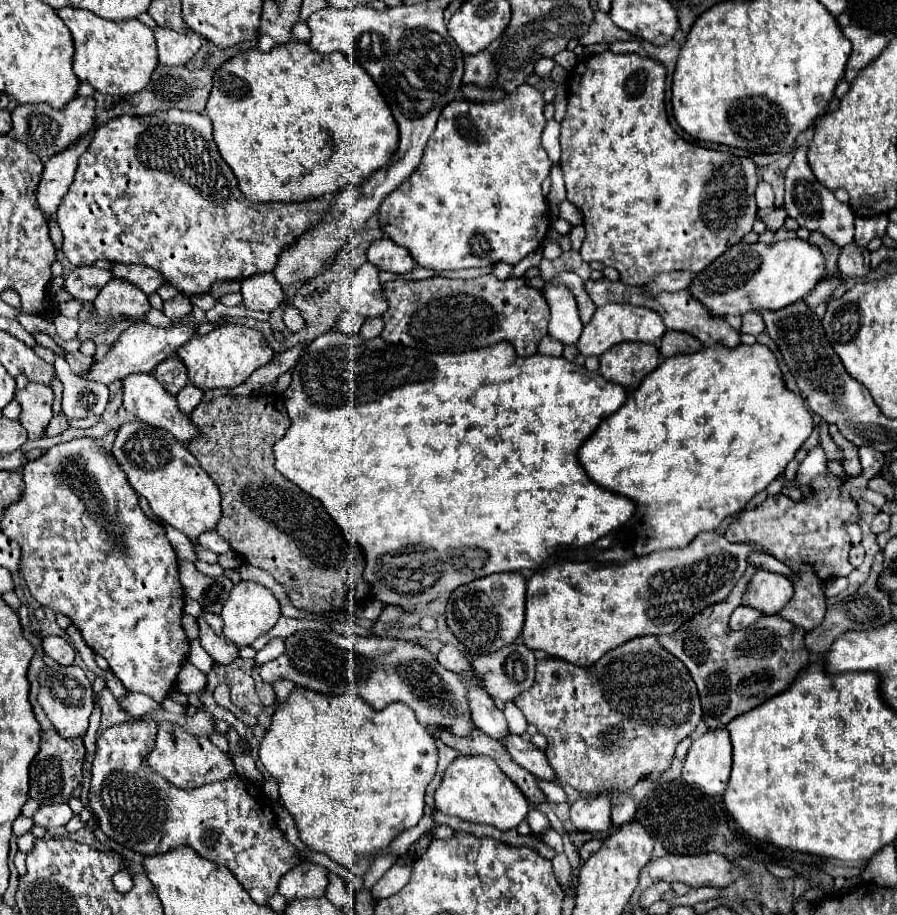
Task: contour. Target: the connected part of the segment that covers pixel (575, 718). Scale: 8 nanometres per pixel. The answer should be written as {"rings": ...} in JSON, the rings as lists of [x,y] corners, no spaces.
{"rings":[[[635,637],[607,651],[591,667],[577,667],[557,657],[537,659],[535,685],[517,695],[515,705],[547,739],[545,753],[557,779],[583,793],[631,793],[641,777],[665,773],[677,743],[689,737],[703,717],[697,687],[687,667],[667,653],[655,637]]]}

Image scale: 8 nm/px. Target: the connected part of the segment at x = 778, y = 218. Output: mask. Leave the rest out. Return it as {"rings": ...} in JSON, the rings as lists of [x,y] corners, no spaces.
{"rings":[[[775,207],[769,215],[763,217],[763,221],[767,223],[767,227],[769,227],[771,231],[781,229],[781,225],[783,225],[785,219],[787,219],[787,211],[785,211],[785,207]]]}

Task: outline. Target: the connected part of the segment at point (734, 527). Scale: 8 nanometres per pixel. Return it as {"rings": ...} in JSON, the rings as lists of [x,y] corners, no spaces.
{"rings":[[[833,473],[817,477],[811,483],[813,495],[801,501],[793,501],[787,495],[769,495],[755,509],[745,509],[725,531],[725,537],[733,543],[753,543],[759,545],[767,555],[789,565],[793,571],[799,571],[799,579],[793,583],[793,599],[779,611],[783,619],[801,627],[805,631],[815,629],[825,615],[825,593],[821,589],[823,579],[827,577],[847,577],[853,571],[849,563],[851,541],[841,529],[845,521],[857,521],[861,511],[857,501],[841,501],[837,487],[841,479]]]}

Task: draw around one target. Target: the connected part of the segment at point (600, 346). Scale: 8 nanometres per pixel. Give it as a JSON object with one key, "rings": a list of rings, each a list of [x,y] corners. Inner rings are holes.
{"rings":[[[609,303],[609,305],[597,307],[593,319],[587,325],[583,325],[583,333],[577,341],[577,347],[585,357],[589,357],[589,355],[599,357],[609,347],[623,343],[623,341],[643,341],[643,343],[655,345],[655,343],[659,343],[663,333],[665,333],[665,325],[657,311],[651,311],[647,307],[625,305],[625,303]]]}

